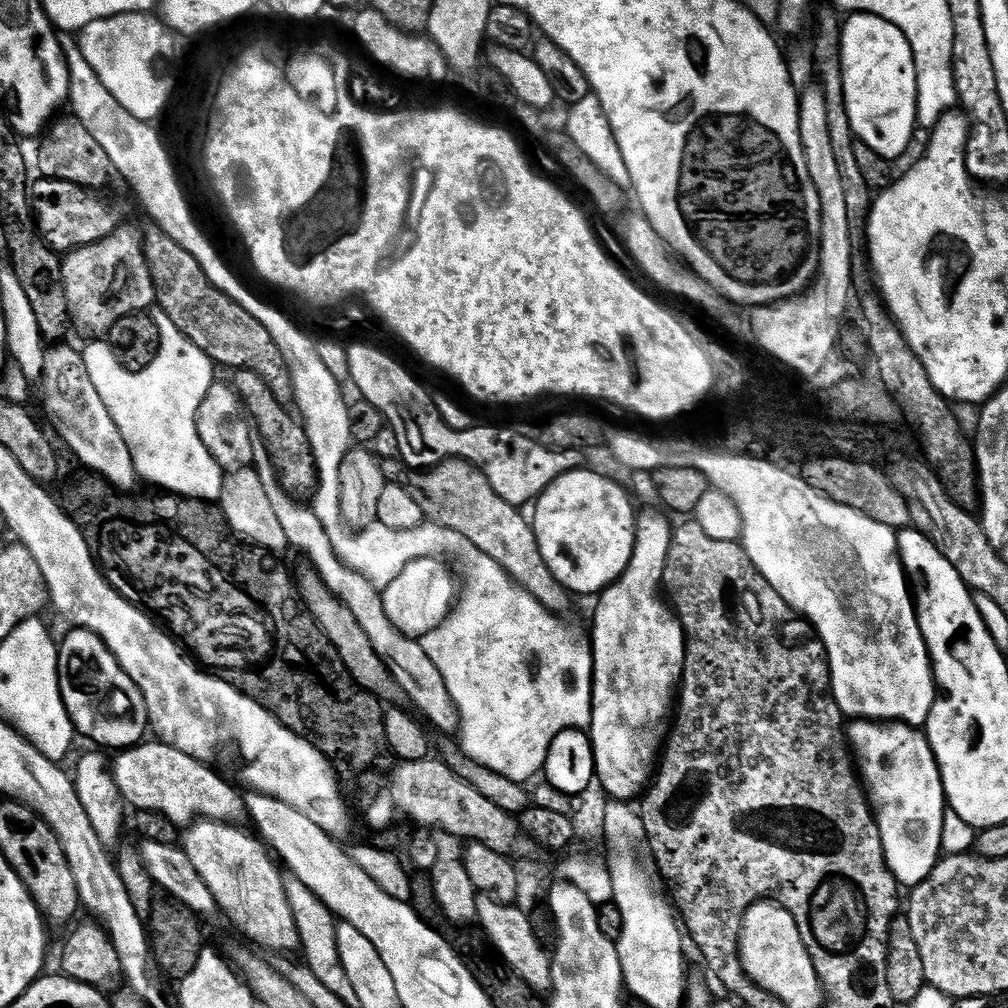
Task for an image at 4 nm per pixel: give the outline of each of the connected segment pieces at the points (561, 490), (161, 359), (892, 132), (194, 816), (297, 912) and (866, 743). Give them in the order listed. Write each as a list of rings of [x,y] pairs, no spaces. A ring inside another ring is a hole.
[[[587,467],[577,468],[574,472],[562,474],[535,501],[536,513],[531,513],[530,523],[538,538],[538,550],[550,566],[554,578],[561,589],[569,588],[580,596],[599,594],[613,584],[632,557],[636,545],[637,509],[632,509],[632,500],[624,493],[620,484],[615,484],[608,476],[600,472],[588,472]]]
[[[157,311],[154,319],[160,335],[160,349],[154,362],[150,362],[150,366],[146,366],[141,372],[131,372],[130,369],[124,368],[112,347],[100,338],[93,339],[91,341],[93,344],[88,349],[83,349],[84,365],[94,382],[94,390],[98,390],[98,398],[102,398],[108,416],[114,422],[118,434],[122,434],[130,450],[136,467],[136,476],[139,479],[149,480],[152,484],[157,483],[162,487],[159,489],[167,493],[207,500],[224,489],[225,478],[225,473],[218,461],[212,457],[210,450],[206,450],[196,425],[198,406],[202,406],[202,398],[206,398],[214,382],[214,376],[212,376],[214,365],[205,352],[198,350],[198,346],[194,346],[190,338],[180,333],[178,326],[170,322],[168,315]],[[188,368],[192,368],[192,388],[184,385],[184,375],[187,374]]]
[[[865,12],[849,15],[840,30],[840,69],[844,79],[846,114],[850,114],[853,136],[860,144],[870,146],[870,150],[874,150],[874,154],[882,159],[896,162],[899,156],[907,154],[908,147],[912,144],[912,135],[918,132],[918,78],[914,54],[910,50],[910,42],[906,42],[906,34],[902,34],[898,26]]]
[[[141,742],[127,750],[121,751],[117,760],[114,760],[114,775],[116,777],[116,788],[119,789],[123,803],[133,804],[133,809],[142,812],[157,812],[170,822],[178,826],[191,826],[202,820],[217,820],[220,824],[231,824],[233,826],[241,823],[240,819],[246,816],[246,800],[239,796],[218,773],[209,765],[200,760],[190,758],[182,750],[178,750],[173,744],[155,742],[148,744]]]
[[[295,878],[285,879],[284,889],[286,890],[286,898],[290,902],[290,910],[294,914],[294,922],[298,926],[300,952],[302,953],[302,957],[304,956],[305,962],[308,963],[306,965],[307,971],[312,972],[314,978],[318,978],[318,982],[322,982],[322,986],[326,986],[326,990],[331,990],[333,994],[338,994],[338,998],[342,998],[342,1002],[346,1002],[349,1006],[355,1005],[356,995],[354,994],[354,986],[350,986],[350,978],[346,978],[346,970],[343,969],[338,958],[337,917],[333,916],[332,911],[300,880]]]
[[[856,718],[847,725],[846,735],[863,787],[876,818],[876,825],[882,838],[882,850],[897,885],[911,890],[934,870],[942,858],[942,822],[946,811],[944,783],[934,750],[927,735],[919,727],[903,722],[877,722],[867,718]]]

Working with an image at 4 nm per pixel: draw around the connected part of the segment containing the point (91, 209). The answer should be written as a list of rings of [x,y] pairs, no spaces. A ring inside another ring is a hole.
[[[47,178],[35,179],[29,185],[29,201],[36,222],[36,231],[58,254],[67,254],[75,248],[98,242],[117,231],[118,223],[112,212],[99,200],[99,195],[74,182]]]

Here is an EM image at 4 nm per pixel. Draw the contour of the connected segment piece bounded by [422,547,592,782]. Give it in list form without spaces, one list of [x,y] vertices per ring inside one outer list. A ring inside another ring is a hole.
[[[469,547],[466,552],[472,560],[484,560],[484,604],[476,604],[476,608],[468,608],[464,616],[456,616],[452,620],[452,632],[440,632],[433,627],[432,635],[430,630],[425,631],[422,636],[422,643],[426,654],[430,654],[430,662],[438,666],[438,674],[442,674],[442,682],[446,682],[446,690],[450,690],[450,698],[454,698],[456,709],[460,712],[460,731],[458,733],[459,743],[462,745],[466,755],[474,762],[494,770],[494,774],[502,774],[511,780],[528,782],[531,776],[541,775],[544,759],[554,738],[571,728],[581,730],[587,729],[592,722],[592,642],[587,631],[575,628],[564,620],[559,620],[547,607],[543,600],[536,600],[522,584],[517,584],[515,579],[501,567],[501,564],[488,564],[488,556],[477,548]]]

